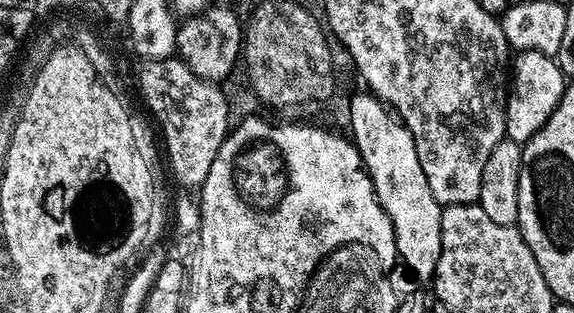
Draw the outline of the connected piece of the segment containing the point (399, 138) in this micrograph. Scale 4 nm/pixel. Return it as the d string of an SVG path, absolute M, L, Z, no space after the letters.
M363 94L354 96L348 103L350 138L362 157L386 217L390 217L390 225L394 225L399 262L404 262L418 278L431 281L436 275L438 253L442 253L442 205L430 193L410 129L375 95Z

